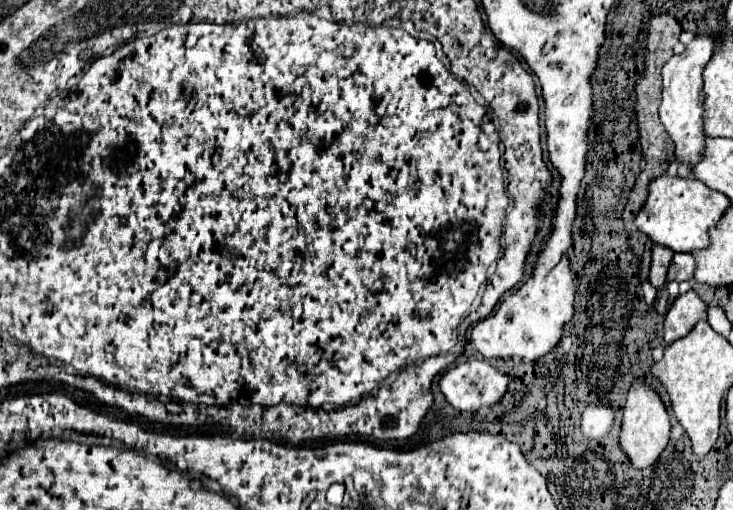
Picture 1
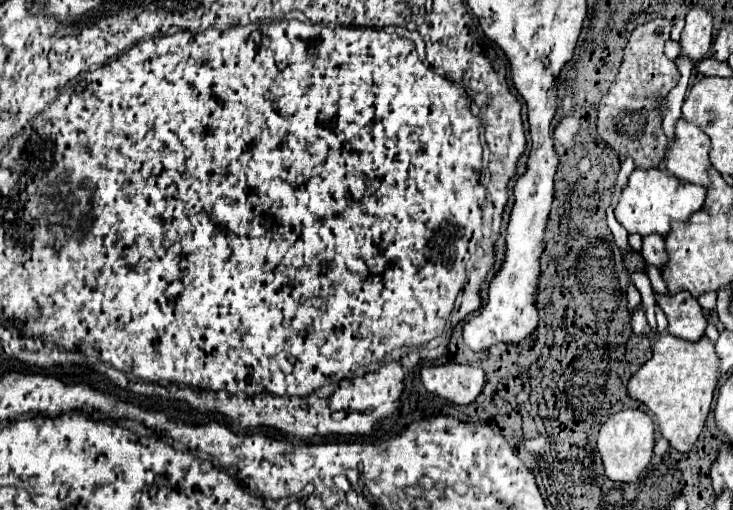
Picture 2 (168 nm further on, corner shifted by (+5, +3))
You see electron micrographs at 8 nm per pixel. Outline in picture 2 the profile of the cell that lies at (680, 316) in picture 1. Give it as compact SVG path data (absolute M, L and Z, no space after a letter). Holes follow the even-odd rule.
M678 292L668 296L656 294L656 300L668 318L668 332L672 336L678 336L690 342L702 338L708 320L702 306L690 292Z

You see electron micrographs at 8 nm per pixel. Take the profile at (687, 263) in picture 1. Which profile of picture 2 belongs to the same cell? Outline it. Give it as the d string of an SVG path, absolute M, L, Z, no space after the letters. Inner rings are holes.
M650 234L650 236L644 236L642 256L644 256L644 260L646 260L650 266L664 268L664 264L668 264L668 252L666 252L664 238L662 238L660 234Z

